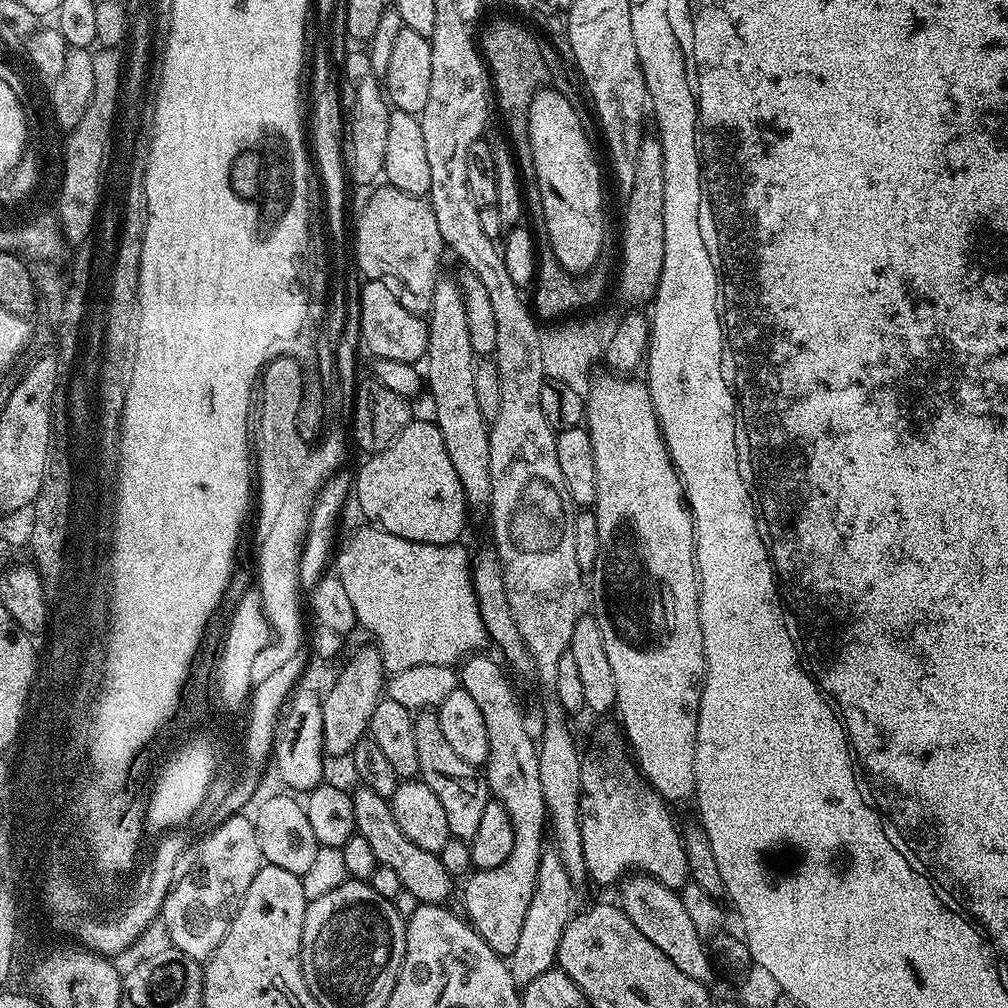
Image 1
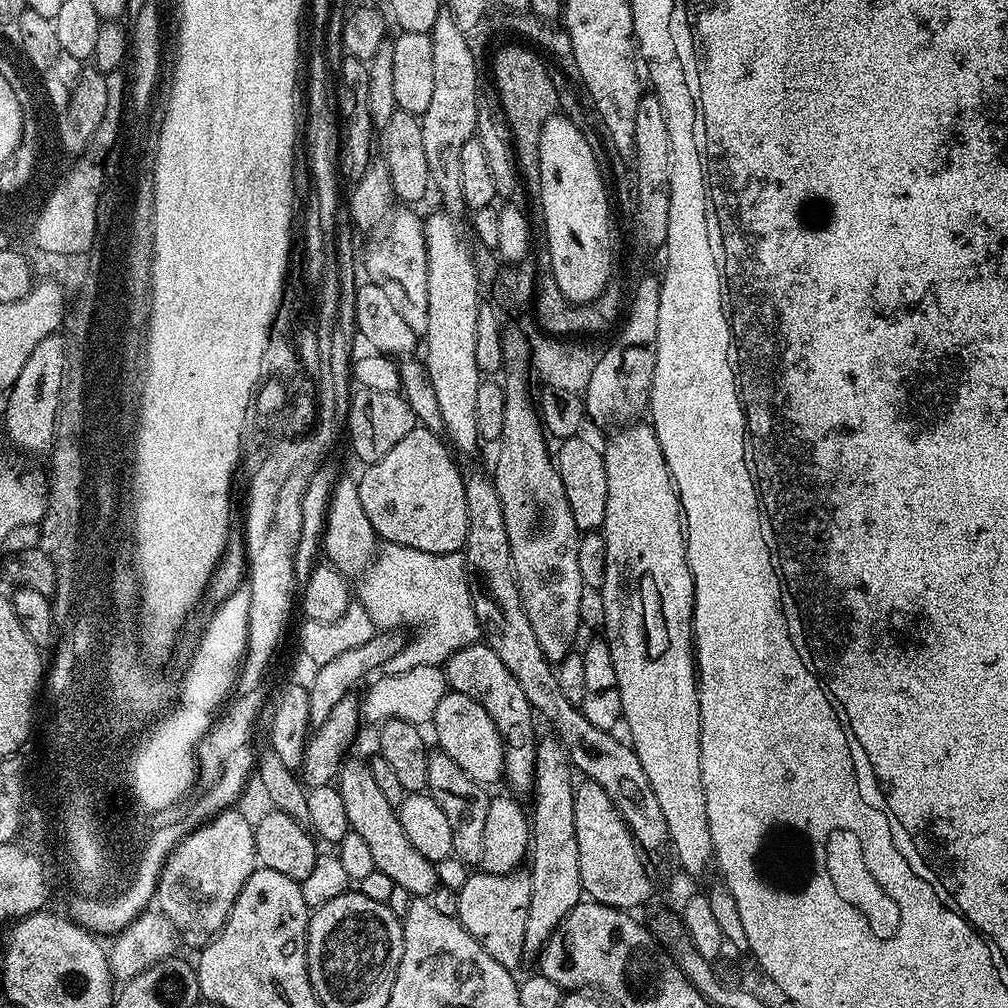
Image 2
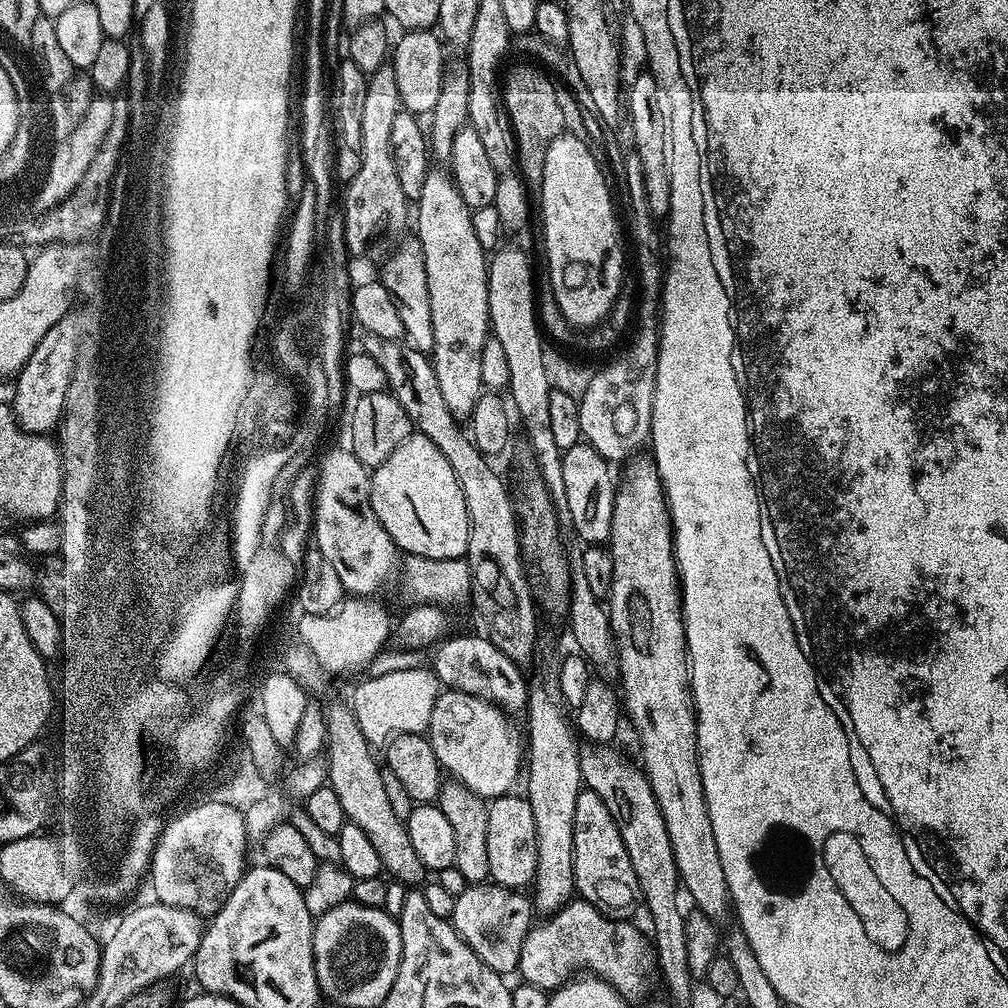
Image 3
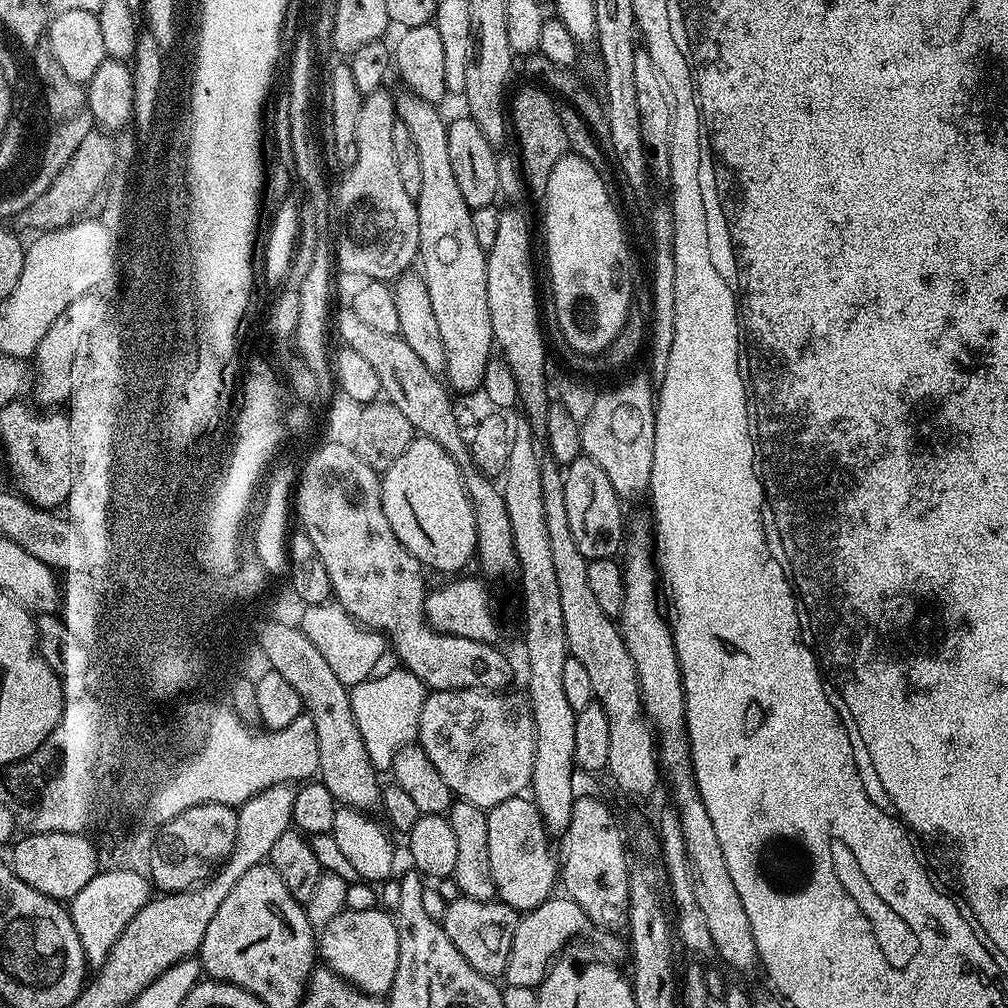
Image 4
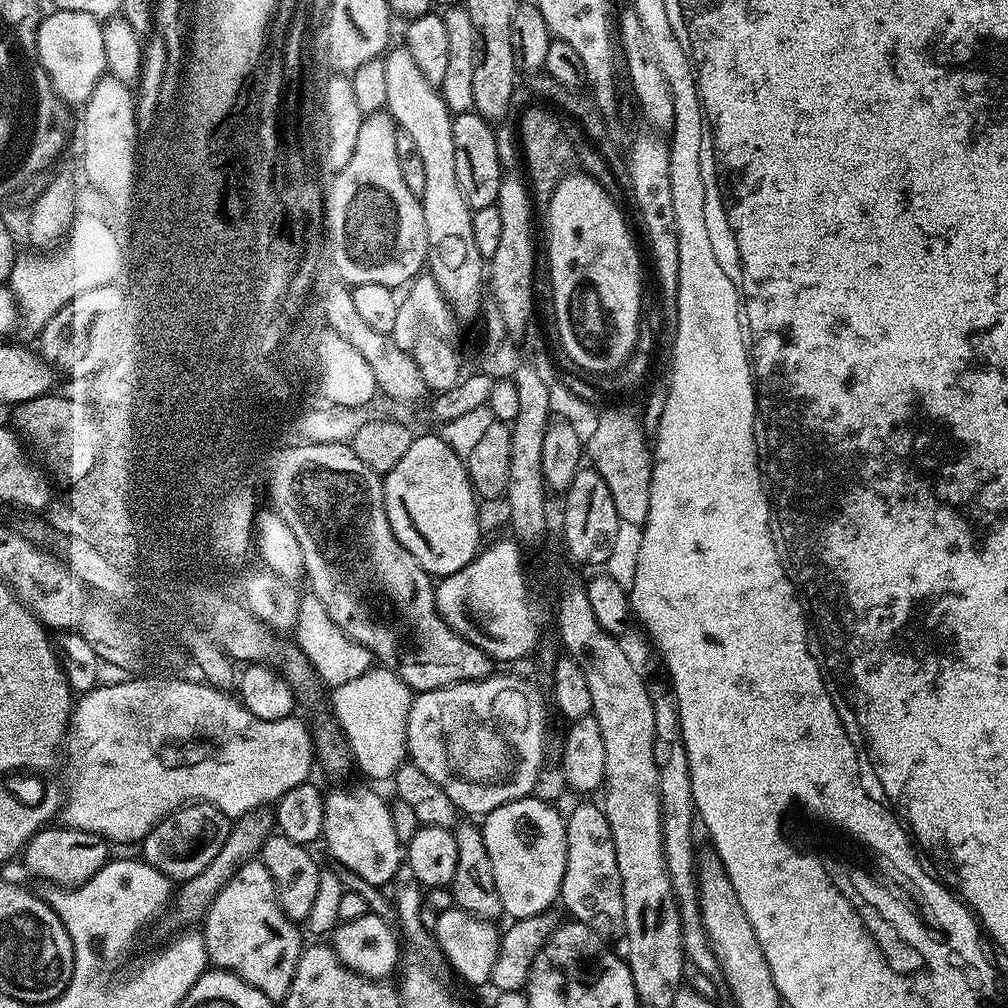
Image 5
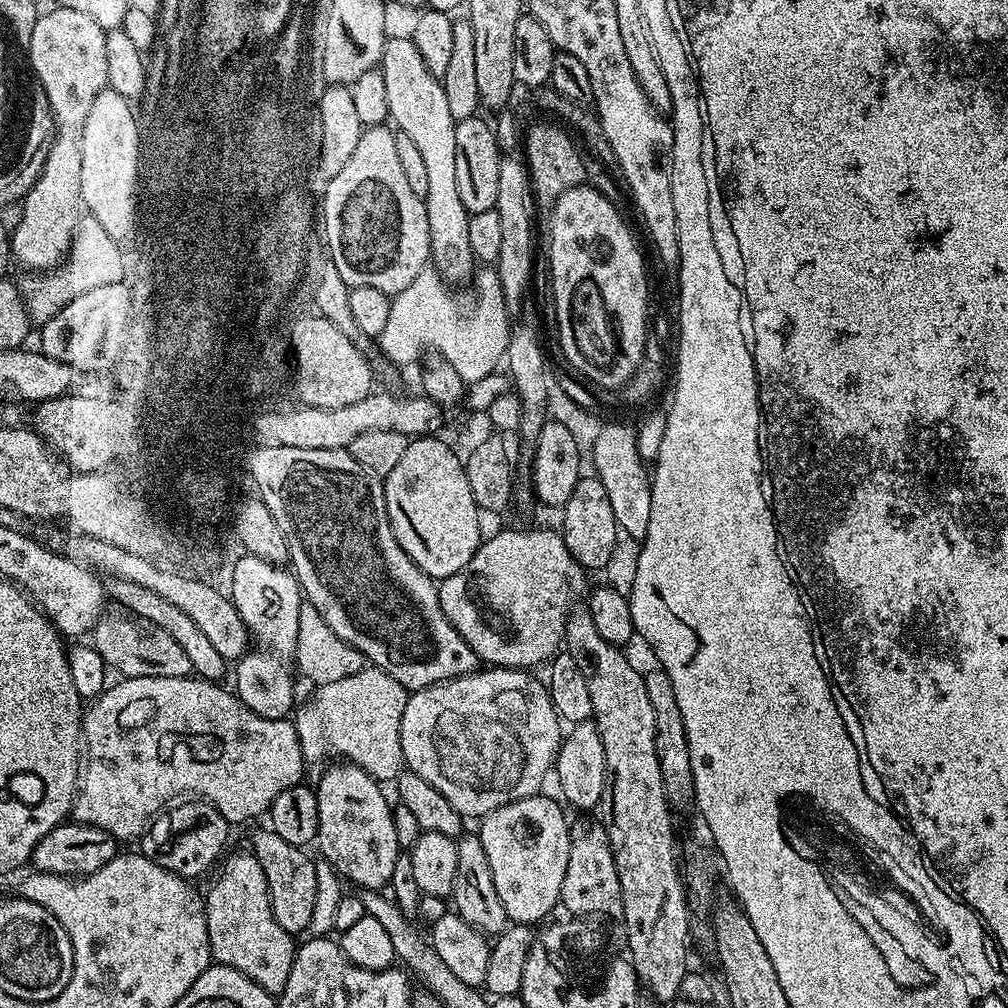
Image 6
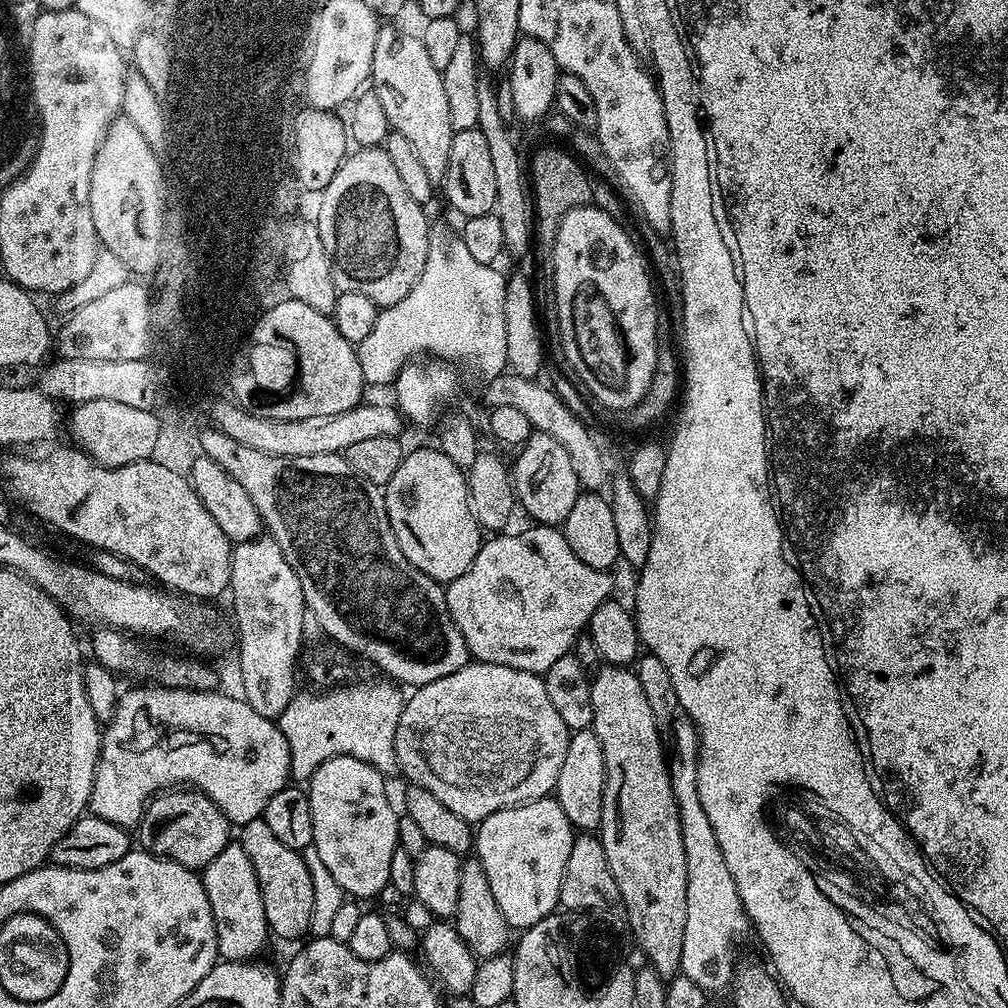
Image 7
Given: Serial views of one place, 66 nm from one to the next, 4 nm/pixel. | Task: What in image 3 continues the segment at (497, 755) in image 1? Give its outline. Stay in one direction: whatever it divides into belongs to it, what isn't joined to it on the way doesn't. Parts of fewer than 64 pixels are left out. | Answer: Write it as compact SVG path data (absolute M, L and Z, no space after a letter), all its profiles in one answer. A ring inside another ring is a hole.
M456 636L453 640L447 640L439 645L441 648L437 650L436 657L430 661L436 679L445 689L488 700L508 714L523 713L527 709L529 681L526 676L524 680L523 674L520 673L523 672L521 667L510 662L510 658L506 658L506 654L498 650L498 646L490 643L487 636ZM481 882L469 884L451 901L450 919L454 930L490 966L490 970L501 974L515 973L520 967L522 942L533 928L534 909L532 901L523 891L504 888L501 884Z

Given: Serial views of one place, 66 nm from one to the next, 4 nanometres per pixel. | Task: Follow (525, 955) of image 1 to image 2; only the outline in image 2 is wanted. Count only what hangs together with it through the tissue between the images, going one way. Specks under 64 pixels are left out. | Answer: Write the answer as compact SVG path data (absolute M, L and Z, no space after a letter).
M555 735L537 739L536 769L532 779L530 797L530 910L526 914L524 950L539 953L557 925L566 914L580 903L580 867L578 866L578 838L574 830L574 769L563 744Z

